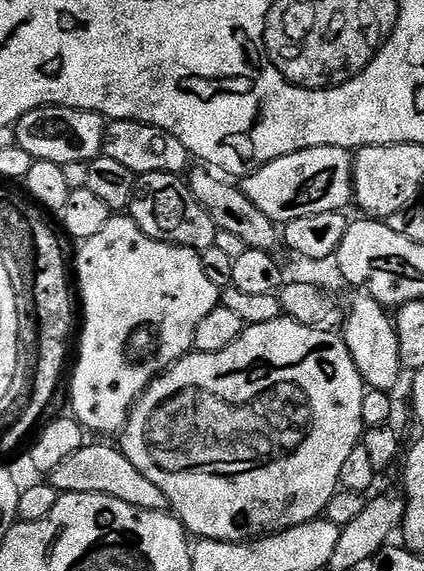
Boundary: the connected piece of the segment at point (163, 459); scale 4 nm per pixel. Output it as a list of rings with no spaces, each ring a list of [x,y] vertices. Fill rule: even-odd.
[[[280,318],[273,322],[261,322],[260,324],[249,324],[244,327],[243,332],[237,338],[237,342],[233,342],[233,346],[225,346],[225,350],[221,350],[217,354],[205,354],[204,352],[196,352],[194,350],[182,356],[175,365],[167,371],[156,376],[148,388],[145,389],[139,401],[131,409],[131,416],[127,420],[127,425],[123,427],[121,433],[121,450],[125,454],[125,458],[129,458],[129,462],[133,462],[133,466],[137,466],[137,470],[141,470],[141,474],[145,474],[145,478],[149,478],[149,482],[155,483],[161,490],[161,494],[165,494],[170,511],[174,513],[180,524],[187,529],[192,537],[202,538],[204,540],[221,540],[224,542],[252,542],[258,541],[260,538],[271,536],[272,533],[281,533],[287,528],[301,526],[310,520],[318,520],[326,513],[329,506],[329,498],[333,498],[333,494],[340,491],[339,479],[341,478],[341,465],[348,460],[352,450],[361,443],[365,431],[365,425],[361,418],[361,398],[365,391],[365,385],[361,374],[357,370],[357,366],[353,362],[353,354],[349,354],[346,342],[343,341],[342,335],[338,331],[327,332],[324,328],[310,328],[309,326],[301,326],[297,321],[290,318]]]

